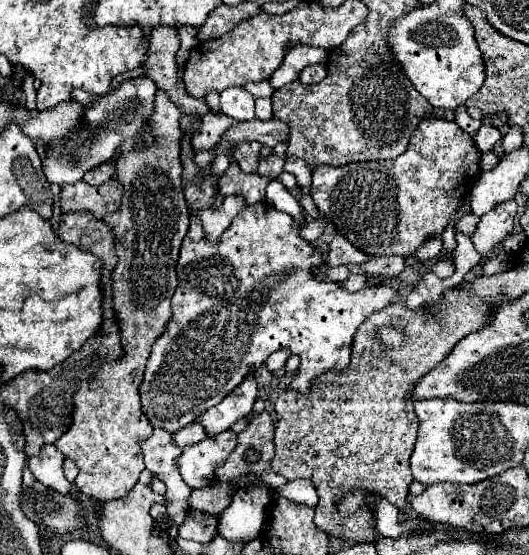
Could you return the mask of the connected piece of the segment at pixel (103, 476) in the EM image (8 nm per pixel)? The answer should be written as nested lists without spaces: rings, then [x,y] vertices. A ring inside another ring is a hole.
[[[158,89],[154,115],[150,119],[150,147],[146,151],[120,155],[116,161],[116,177],[124,185],[124,197],[120,211],[104,221],[114,233],[114,249],[118,255],[118,265],[112,271],[112,293],[124,355],[116,361],[106,361],[98,371],[76,385],[72,397],[72,425],[54,443],[78,465],[80,473],[74,481],[78,491],[96,501],[126,497],[144,469],[138,439],[150,435],[152,425],[142,413],[140,385],[152,343],[166,331],[172,317],[170,301],[178,285],[176,261],[190,223],[180,181],[180,113],[168,93]]]

